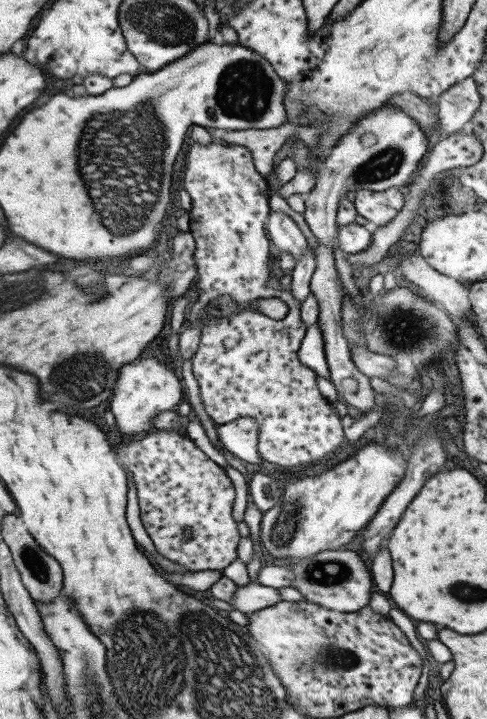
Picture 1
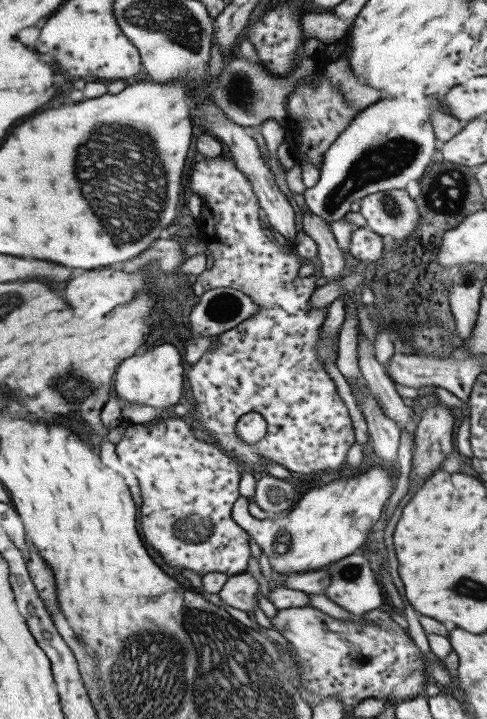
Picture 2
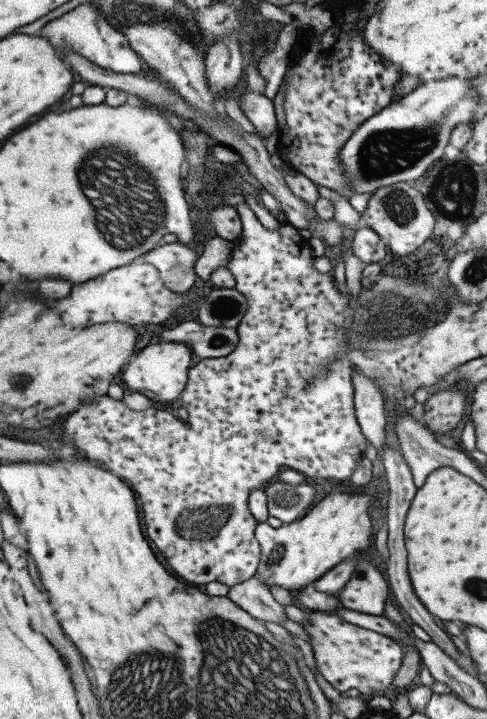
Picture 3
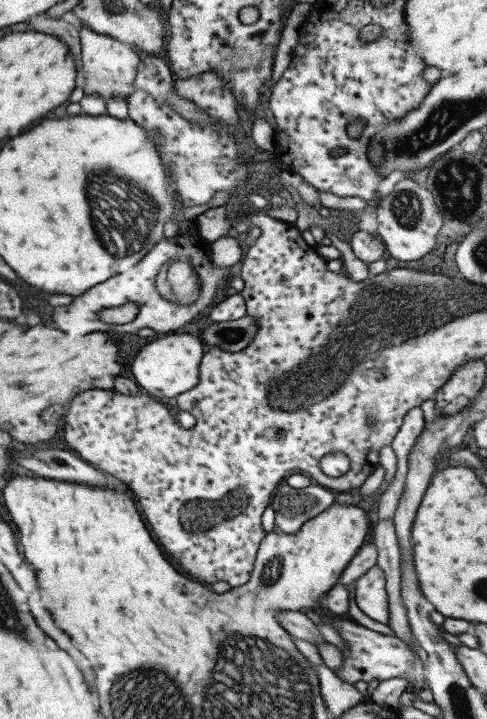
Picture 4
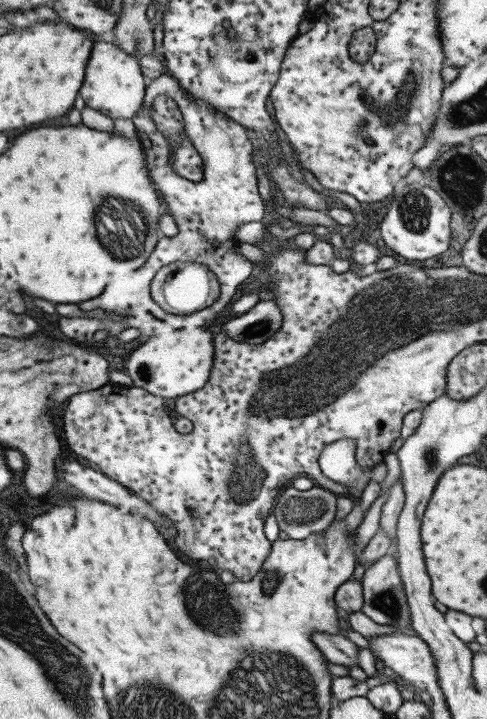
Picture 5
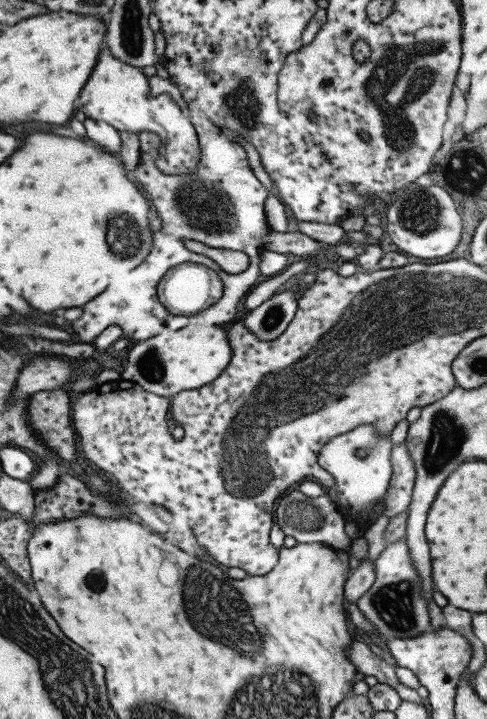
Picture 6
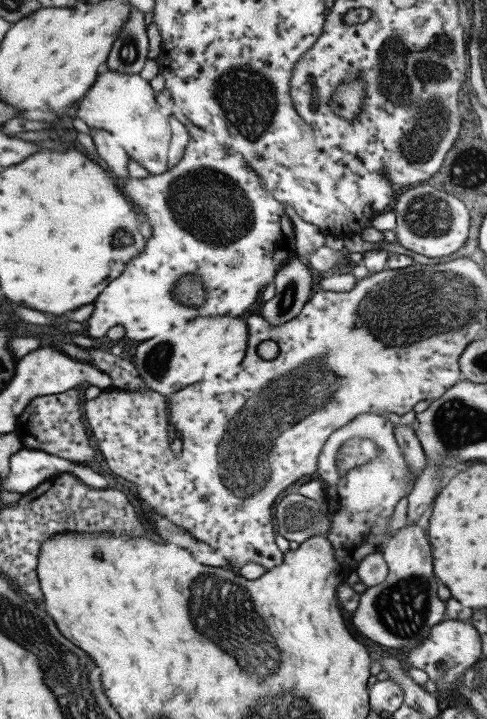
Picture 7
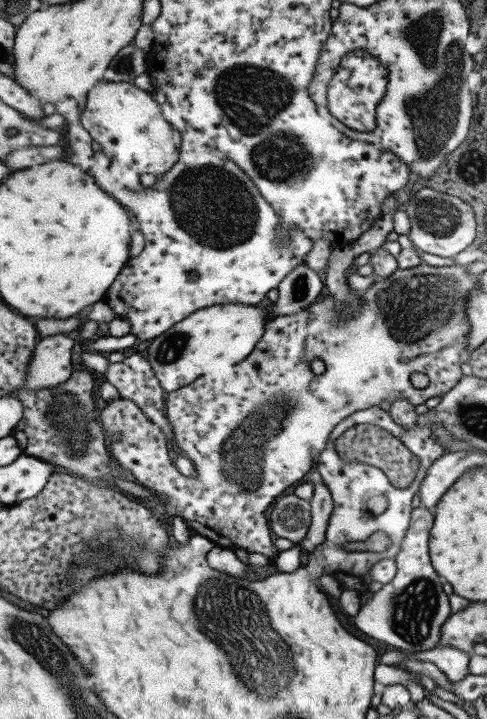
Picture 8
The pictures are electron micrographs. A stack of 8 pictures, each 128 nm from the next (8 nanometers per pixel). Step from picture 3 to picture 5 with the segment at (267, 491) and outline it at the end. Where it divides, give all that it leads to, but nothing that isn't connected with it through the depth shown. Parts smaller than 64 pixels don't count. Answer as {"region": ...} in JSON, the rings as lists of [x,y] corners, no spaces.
{"region":[[[316,485],[306,491],[286,486],[275,498],[271,513],[281,532],[285,532],[293,540],[301,540],[310,534],[323,534],[329,530],[330,522],[334,519],[336,497],[334,493]]]}

